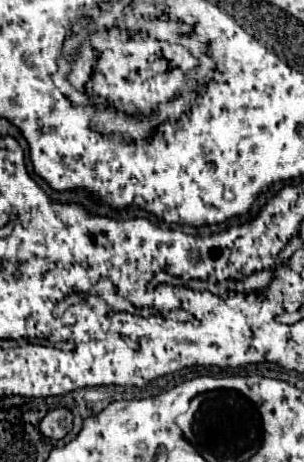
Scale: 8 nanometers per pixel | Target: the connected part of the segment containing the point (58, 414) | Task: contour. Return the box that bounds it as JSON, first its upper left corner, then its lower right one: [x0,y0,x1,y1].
[39,408,73,440]

